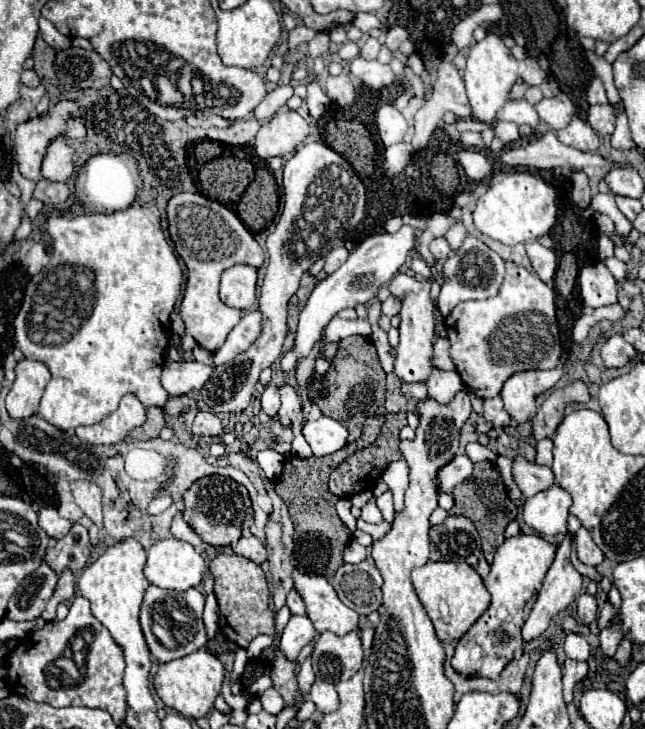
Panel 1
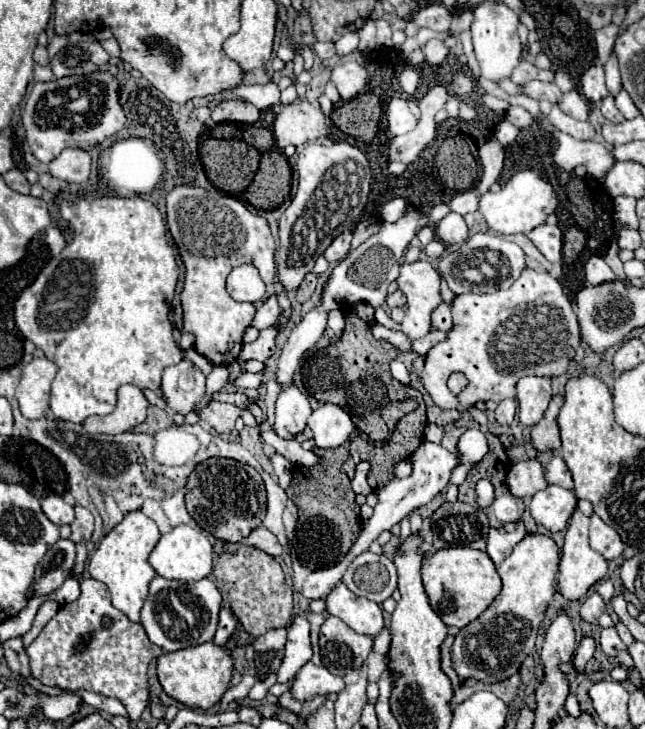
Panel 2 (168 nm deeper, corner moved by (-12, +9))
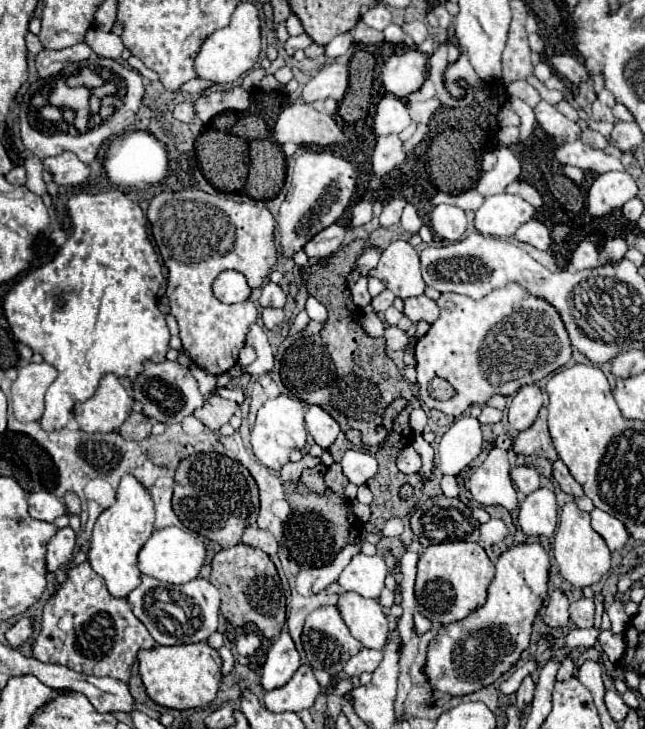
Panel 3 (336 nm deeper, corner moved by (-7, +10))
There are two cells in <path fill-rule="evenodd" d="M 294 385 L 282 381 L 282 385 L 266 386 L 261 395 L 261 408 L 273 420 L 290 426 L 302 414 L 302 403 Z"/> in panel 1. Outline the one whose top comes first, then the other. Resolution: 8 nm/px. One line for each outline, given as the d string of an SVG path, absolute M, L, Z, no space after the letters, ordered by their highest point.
M282 381L279 386L279 395L281 400L280 410L277 411L277 420L283 426L290 426L302 414L302 403L298 391L294 385Z
M266 386L261 395L261 408L268 417L277 420L277 411L280 410L281 400L279 395L279 387Z

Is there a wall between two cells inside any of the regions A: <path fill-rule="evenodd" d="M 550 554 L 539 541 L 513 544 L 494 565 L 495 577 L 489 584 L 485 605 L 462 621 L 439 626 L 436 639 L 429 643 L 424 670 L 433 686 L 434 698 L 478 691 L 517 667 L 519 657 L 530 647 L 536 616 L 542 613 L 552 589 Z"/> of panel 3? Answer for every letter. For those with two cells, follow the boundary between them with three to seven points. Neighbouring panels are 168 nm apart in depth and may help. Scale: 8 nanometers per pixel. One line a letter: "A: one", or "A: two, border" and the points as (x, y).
A: one

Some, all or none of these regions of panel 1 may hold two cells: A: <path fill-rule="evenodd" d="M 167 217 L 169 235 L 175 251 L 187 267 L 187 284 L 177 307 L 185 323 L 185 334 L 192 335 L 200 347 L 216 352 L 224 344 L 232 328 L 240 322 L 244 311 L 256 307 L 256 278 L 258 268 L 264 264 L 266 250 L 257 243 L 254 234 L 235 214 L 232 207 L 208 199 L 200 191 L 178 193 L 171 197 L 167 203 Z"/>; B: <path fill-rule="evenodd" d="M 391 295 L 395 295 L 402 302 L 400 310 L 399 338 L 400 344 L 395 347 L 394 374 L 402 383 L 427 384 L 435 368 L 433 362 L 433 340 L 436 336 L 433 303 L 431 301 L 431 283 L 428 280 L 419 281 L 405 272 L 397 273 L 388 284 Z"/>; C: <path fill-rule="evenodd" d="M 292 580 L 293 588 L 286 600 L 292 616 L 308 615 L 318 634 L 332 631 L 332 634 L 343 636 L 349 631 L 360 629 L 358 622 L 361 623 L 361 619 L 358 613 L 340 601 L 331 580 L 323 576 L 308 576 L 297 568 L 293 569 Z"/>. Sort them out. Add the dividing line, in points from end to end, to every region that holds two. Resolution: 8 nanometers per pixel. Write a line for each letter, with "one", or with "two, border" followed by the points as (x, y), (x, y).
A: two, border (257, 268), (240, 262), (220, 275), (219, 298), (243, 311)
B: one
C: two, border (293, 588), (302, 599), (306, 614)

